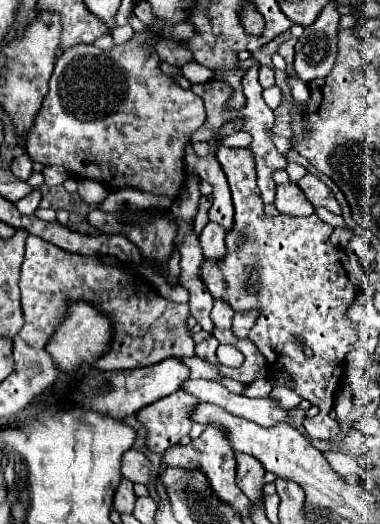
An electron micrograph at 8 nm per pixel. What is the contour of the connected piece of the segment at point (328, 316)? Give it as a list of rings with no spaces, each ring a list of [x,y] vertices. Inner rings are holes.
[[[220,146],[216,158],[222,164],[222,170],[232,190],[234,226],[226,234],[226,258],[222,260],[222,264],[220,260],[204,258],[200,278],[210,290],[212,298],[228,302],[234,308],[234,312],[250,312],[250,310],[258,312],[258,318],[250,330],[250,340],[266,358],[268,372],[286,374],[290,378],[292,390],[320,408],[316,420],[304,420],[306,434],[314,440],[334,440],[340,434],[340,426],[336,420],[328,416],[328,412],[332,410],[334,394],[340,388],[340,380],[344,374],[344,366],[342,366],[344,358],[350,350],[356,348],[358,342],[356,336],[358,328],[346,316],[346,310],[354,300],[354,284],[350,288],[348,270],[346,270],[348,256],[344,250],[330,244],[330,234],[334,232],[334,228],[324,224],[318,216],[310,216],[310,218],[292,218],[284,214],[276,218],[266,216],[260,190],[254,180],[256,178],[254,160],[250,150]],[[294,334],[302,336],[304,346],[310,346],[314,350],[314,360],[308,360],[302,354],[302,346],[294,342]]]

